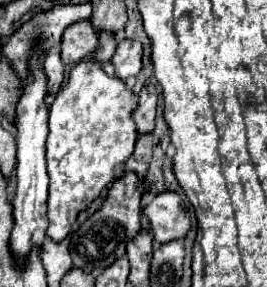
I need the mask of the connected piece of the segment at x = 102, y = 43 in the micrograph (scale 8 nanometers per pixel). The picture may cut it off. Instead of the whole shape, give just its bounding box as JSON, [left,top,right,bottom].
[95,33,117,63]

